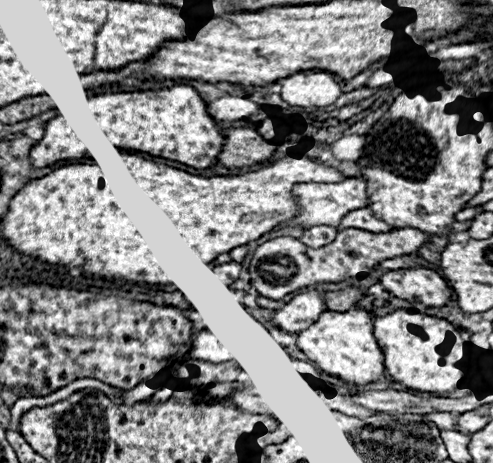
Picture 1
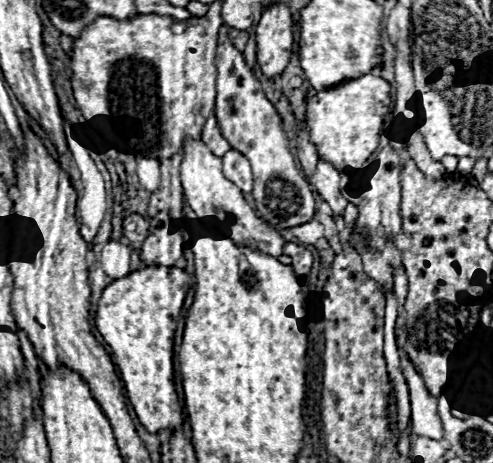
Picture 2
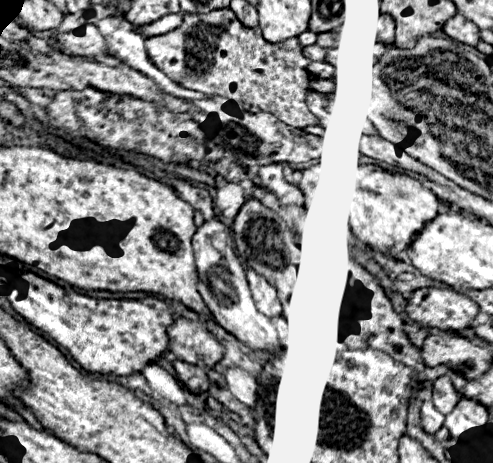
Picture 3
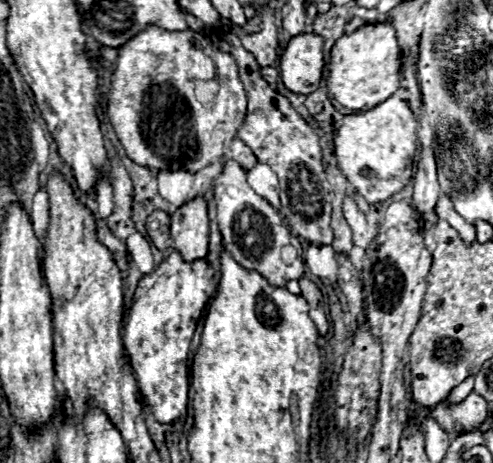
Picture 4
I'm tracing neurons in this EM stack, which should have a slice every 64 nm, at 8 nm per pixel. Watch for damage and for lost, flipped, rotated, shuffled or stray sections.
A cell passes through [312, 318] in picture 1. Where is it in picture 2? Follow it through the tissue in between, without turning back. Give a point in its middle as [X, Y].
[328, 182]

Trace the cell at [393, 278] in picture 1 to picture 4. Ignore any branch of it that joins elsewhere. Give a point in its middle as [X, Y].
[301, 65]

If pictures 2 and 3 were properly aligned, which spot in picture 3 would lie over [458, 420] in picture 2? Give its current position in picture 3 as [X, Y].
[127, 12]

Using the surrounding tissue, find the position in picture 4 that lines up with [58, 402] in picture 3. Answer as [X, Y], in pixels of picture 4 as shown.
[81, 349]

